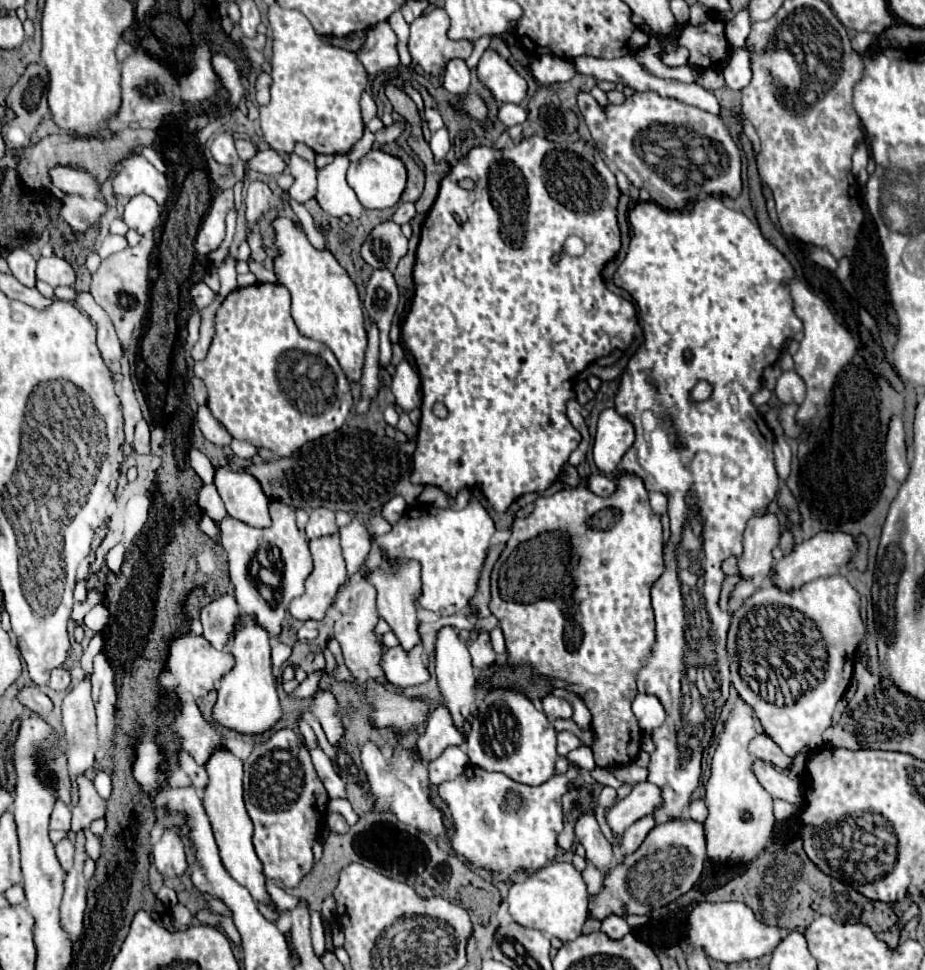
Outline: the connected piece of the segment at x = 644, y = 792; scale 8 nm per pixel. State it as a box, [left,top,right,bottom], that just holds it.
[607,781,661,837]

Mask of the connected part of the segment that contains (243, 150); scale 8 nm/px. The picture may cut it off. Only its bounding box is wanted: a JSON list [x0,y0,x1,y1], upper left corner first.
[237,141,257,161]

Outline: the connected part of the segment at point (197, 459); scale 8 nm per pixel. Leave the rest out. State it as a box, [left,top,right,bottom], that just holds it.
[189,449,215,483]

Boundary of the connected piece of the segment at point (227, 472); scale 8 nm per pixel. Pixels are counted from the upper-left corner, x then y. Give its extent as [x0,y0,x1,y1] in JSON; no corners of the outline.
[215,467,269,527]

